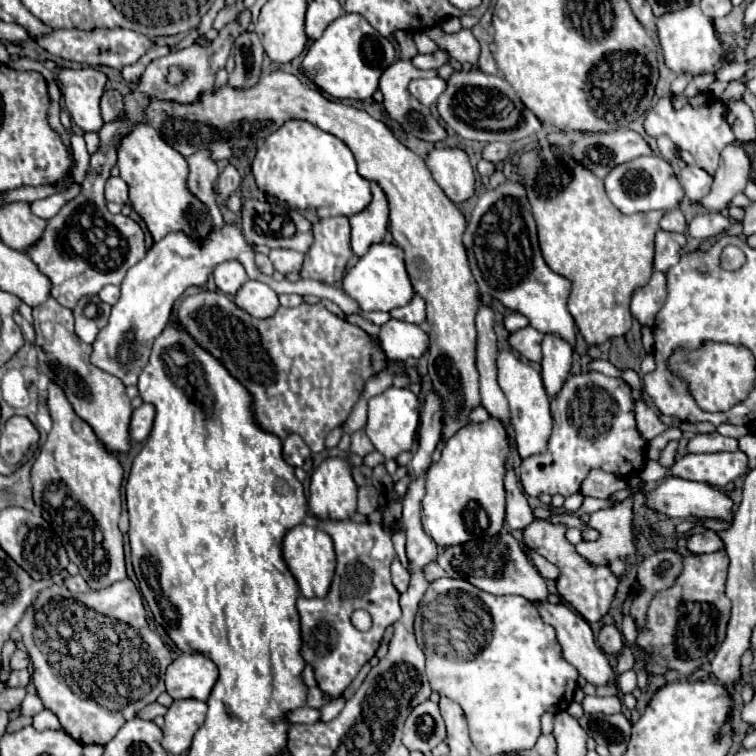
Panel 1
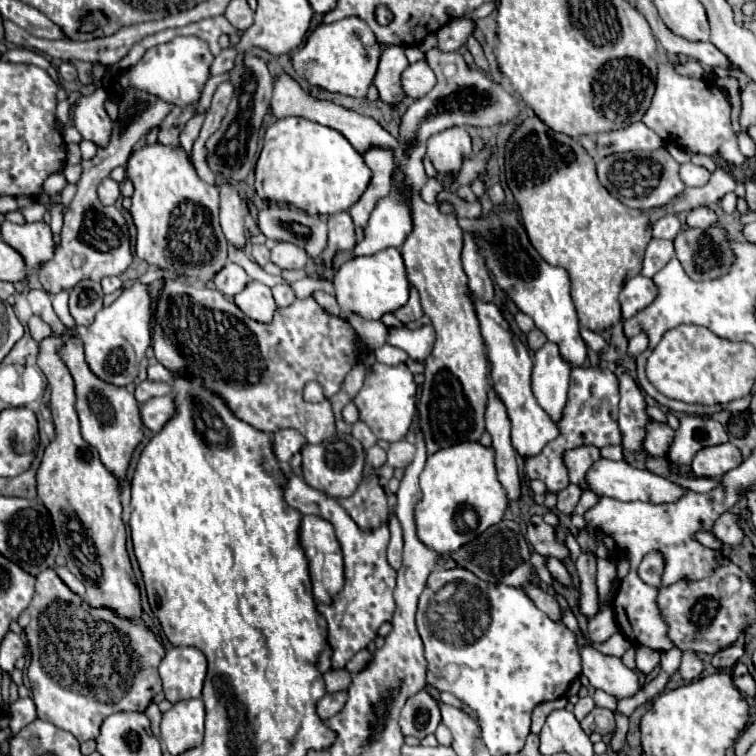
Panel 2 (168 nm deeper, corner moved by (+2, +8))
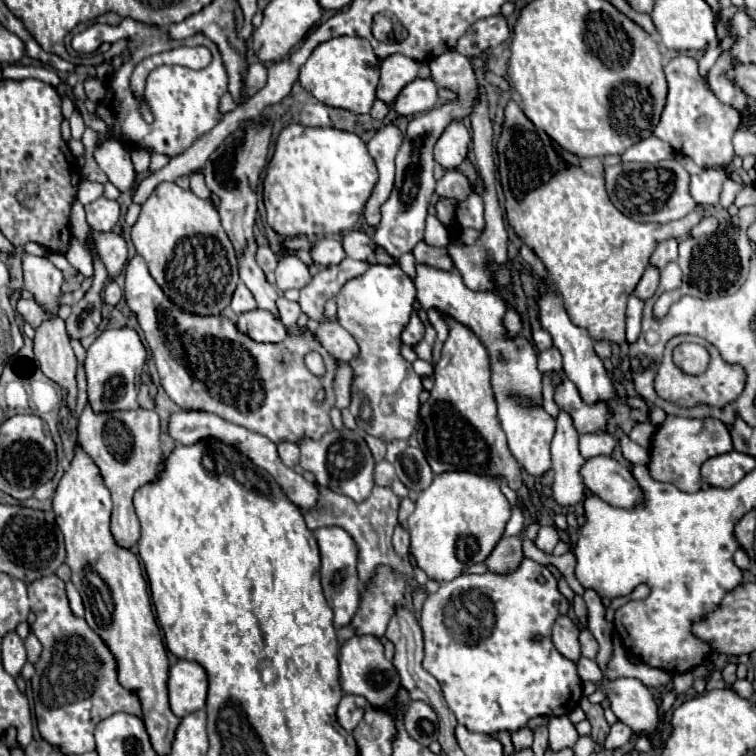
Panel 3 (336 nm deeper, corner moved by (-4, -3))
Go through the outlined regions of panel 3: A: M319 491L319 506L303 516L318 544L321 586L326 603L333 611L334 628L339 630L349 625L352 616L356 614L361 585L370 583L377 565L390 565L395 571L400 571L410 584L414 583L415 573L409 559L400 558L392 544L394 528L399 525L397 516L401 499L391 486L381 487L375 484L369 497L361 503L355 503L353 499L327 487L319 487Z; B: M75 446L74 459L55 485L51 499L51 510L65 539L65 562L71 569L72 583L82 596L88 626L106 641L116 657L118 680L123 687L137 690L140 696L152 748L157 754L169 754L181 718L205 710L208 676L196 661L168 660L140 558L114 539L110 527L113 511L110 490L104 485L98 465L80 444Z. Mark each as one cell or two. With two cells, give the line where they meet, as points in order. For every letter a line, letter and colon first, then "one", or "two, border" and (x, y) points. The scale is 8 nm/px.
A: two, border (313, 531), (319, 526), (336, 525), (349, 534), (356, 548), (360, 585)
B: two, border (170, 662), (166, 679), (168, 703), (169, 708), (180, 718)

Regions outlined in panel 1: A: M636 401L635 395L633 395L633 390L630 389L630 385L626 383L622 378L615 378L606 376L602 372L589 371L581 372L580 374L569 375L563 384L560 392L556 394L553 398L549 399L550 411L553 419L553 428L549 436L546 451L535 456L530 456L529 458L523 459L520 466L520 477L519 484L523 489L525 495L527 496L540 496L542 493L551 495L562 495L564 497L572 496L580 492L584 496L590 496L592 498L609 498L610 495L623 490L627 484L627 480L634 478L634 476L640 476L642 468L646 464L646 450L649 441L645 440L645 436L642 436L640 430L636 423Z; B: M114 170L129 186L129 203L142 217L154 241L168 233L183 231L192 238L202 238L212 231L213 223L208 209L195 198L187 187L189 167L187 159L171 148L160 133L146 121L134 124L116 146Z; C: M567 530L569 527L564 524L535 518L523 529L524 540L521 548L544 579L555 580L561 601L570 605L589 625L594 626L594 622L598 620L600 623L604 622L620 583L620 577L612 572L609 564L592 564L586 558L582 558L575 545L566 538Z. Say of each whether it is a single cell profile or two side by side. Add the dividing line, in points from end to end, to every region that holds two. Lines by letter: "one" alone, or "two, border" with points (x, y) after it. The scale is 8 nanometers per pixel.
A: two, border (625, 481), (620, 475), (594, 468), (583, 479), (579, 491)
B: one
C: two, border (522, 544), (537, 551), (557, 568), (559, 573), (556, 580)

